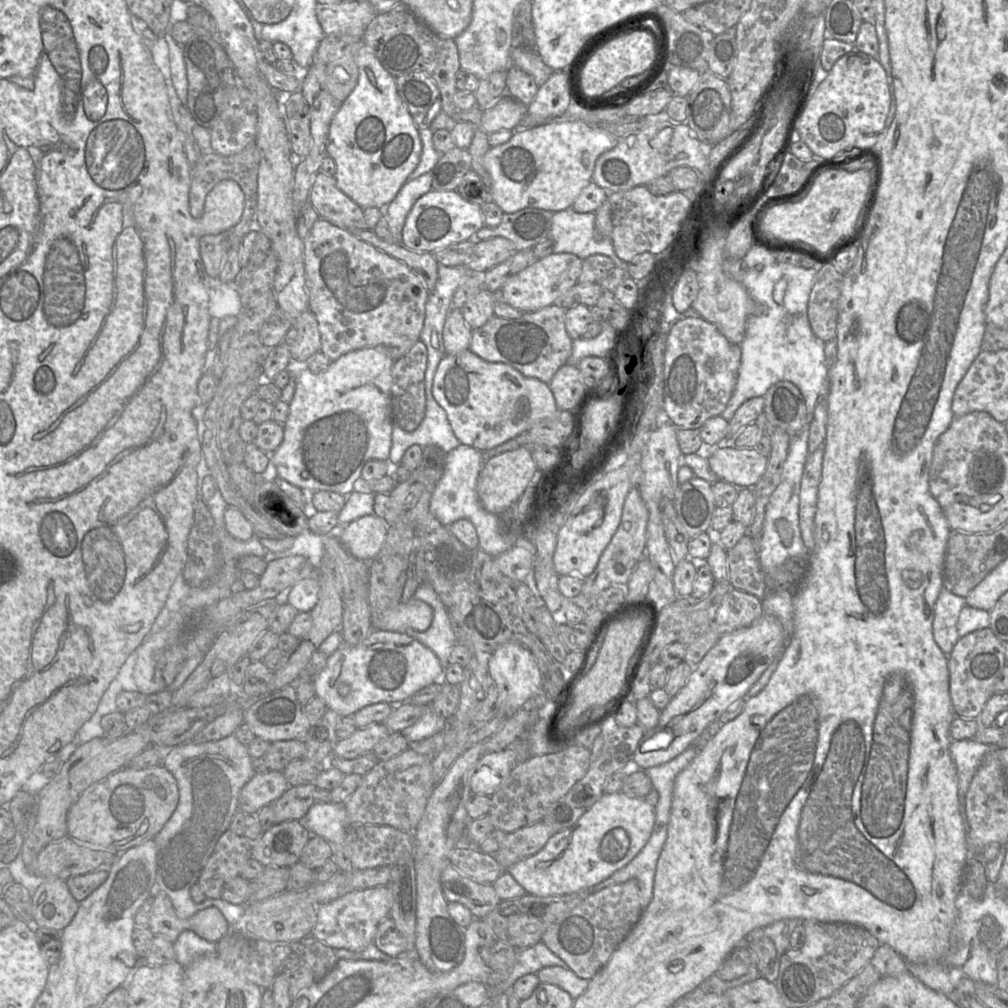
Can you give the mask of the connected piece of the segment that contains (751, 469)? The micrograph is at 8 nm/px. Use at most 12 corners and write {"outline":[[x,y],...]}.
{"outline":[[730,442],[704,449],[719,480],[753,488],[768,457]]}

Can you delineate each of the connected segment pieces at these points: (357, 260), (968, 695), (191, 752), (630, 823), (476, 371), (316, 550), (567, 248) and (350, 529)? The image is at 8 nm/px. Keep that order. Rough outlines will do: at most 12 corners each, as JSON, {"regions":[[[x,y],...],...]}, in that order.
{"regions":[[[319,218],[309,309],[332,362],[420,340],[429,297],[405,264]],[[987,627],[948,656],[956,716],[976,719],[1006,665]],[[234,734],[166,751],[178,805],[155,836],[151,896],[180,919],[246,905],[190,895],[255,775]],[[604,793],[507,872],[526,894],[588,889],[648,842],[655,806]],[[469,349],[432,394],[459,442],[489,451],[558,409],[548,383]],[[306,529],[290,549],[266,550],[268,563],[301,555],[317,570],[324,558],[323,537]],[[554,212],[553,252],[610,257],[627,271],[611,238],[597,235],[594,212]],[[374,515],[333,534],[352,557],[367,563],[388,533]]]}

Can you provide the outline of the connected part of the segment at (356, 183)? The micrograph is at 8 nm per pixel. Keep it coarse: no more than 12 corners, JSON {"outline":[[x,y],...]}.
{"outline":[[364,43],[331,121],[340,190],[384,209],[419,164],[419,129]]}

